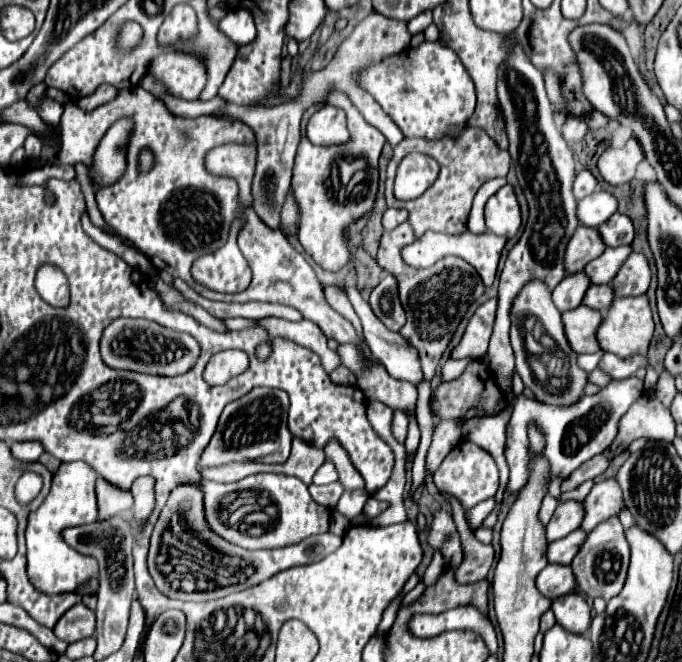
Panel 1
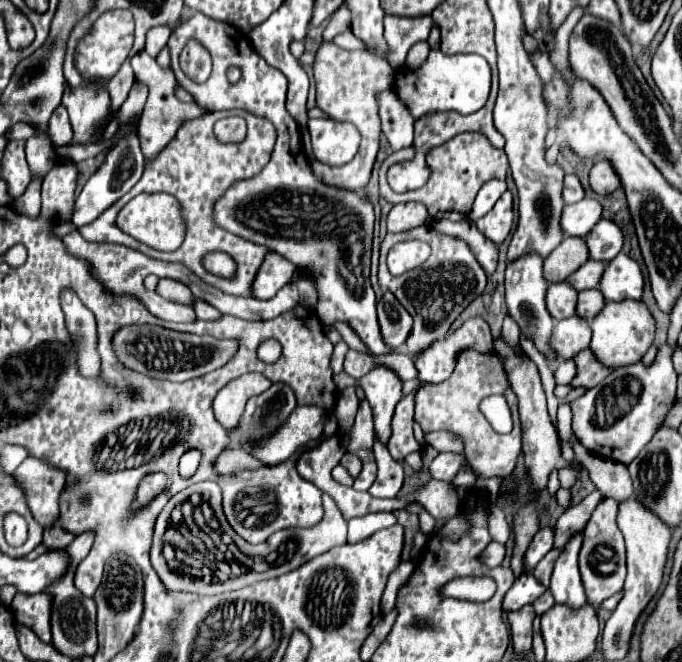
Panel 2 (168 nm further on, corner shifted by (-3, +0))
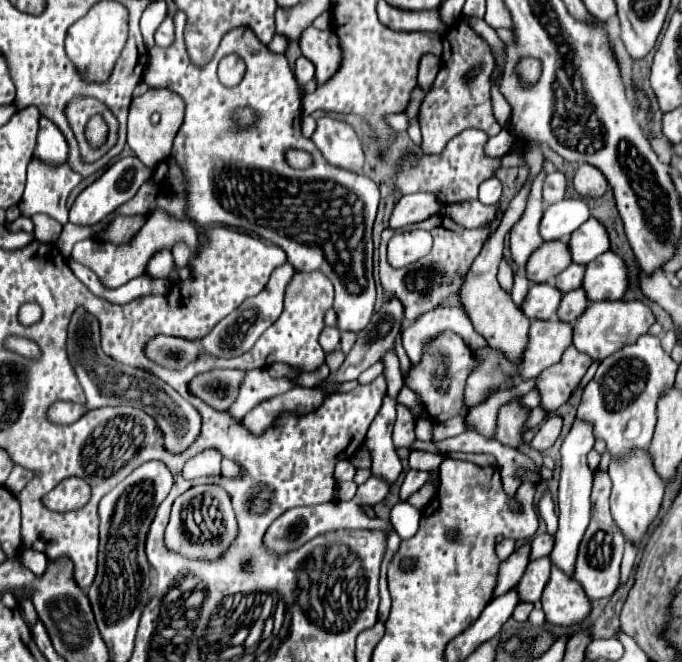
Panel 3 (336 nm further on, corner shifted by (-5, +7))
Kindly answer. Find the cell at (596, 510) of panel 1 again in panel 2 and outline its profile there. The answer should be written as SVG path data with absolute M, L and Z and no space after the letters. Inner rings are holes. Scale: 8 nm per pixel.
M593 491L591 495L587 495L577 505L571 505L557 519L557 523L555 523L555 547L567 545L567 541L571 539L571 535L577 535L579 531L585 529L587 519L591 519L591 511L595 509L595 505L599 501L603 501L603 495L599 491Z

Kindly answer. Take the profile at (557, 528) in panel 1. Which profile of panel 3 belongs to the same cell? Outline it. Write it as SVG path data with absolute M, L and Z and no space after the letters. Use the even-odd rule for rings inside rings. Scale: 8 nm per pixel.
M529 544L517 548L507 560L503 560L499 564L497 584L493 588L493 598L509 592L509 588L513 588L521 580L527 564L529 564Z

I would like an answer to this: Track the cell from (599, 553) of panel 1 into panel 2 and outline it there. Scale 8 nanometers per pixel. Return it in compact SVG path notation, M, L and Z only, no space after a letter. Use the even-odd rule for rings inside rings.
M603 499L599 503L599 507L595 509L587 525L587 537L583 537L583 545L579 551L579 569L581 569L581 579L585 585L585 595L587 595L587 601L595 605L619 593L625 581L625 573L627 573L625 571L625 543L615 523L617 511L619 511L619 505L613 499Z

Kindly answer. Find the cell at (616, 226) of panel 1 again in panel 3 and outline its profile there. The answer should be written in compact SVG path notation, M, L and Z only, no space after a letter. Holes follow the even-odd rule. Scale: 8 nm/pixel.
M589 218L581 224L581 228L577 228L577 232L571 234L567 246L571 252L571 262L587 264L609 250L609 236L599 220Z

